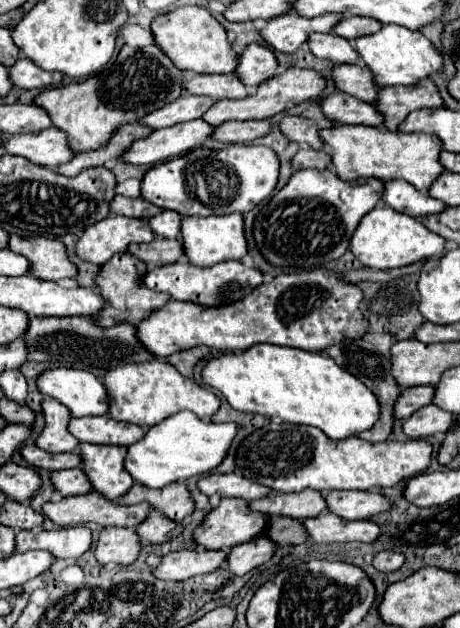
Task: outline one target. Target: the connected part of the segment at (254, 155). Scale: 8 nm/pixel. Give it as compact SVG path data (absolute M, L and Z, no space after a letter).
M226 145L224 149L196 147L170 161L152 165L142 179L142 197L162 209L174 209L182 217L190 215L230 215L248 213L270 197L278 183L280 161L270 147Z

